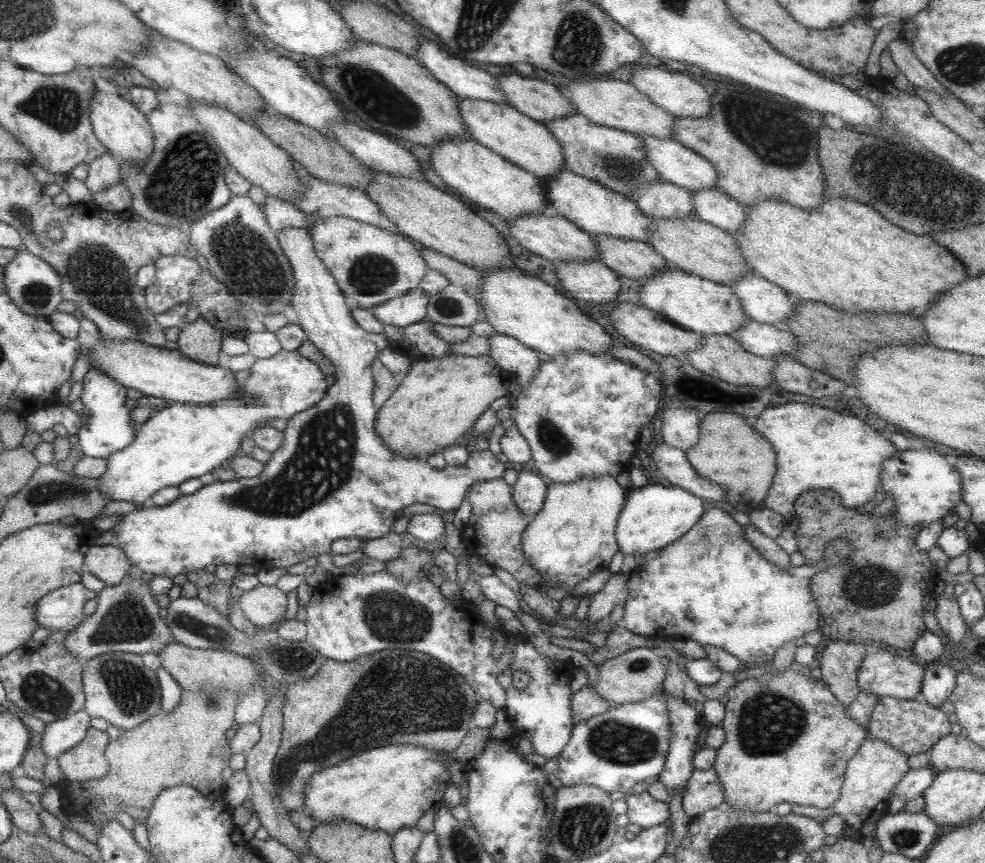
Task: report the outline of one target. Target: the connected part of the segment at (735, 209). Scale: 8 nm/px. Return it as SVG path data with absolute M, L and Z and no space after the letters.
M700 189L692 191L691 194L696 215L704 222L730 234L734 234L734 231L742 227L742 223L746 223L747 208L723 190Z

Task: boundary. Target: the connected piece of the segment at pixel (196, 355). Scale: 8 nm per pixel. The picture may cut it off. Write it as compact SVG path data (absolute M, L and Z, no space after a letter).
M199 317L179 331L178 350L196 362L216 366L224 336L221 330Z

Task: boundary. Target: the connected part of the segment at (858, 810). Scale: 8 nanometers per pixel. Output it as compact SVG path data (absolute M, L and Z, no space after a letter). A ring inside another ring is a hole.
M866 736L858 752L848 761L840 799L825 809L808 808L806 814L818 822L838 814L847 824L844 838L867 844L872 842L874 836L877 836L877 822L888 812L889 802L893 799L892 790L911 769L908 758L908 755L888 745L886 741Z

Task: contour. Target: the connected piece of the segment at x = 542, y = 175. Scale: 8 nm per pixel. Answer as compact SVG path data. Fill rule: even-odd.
M458 97L457 106L470 137L516 166L534 174L542 182L550 180L551 176L566 168L562 146L546 128L545 123L525 116L508 104Z

